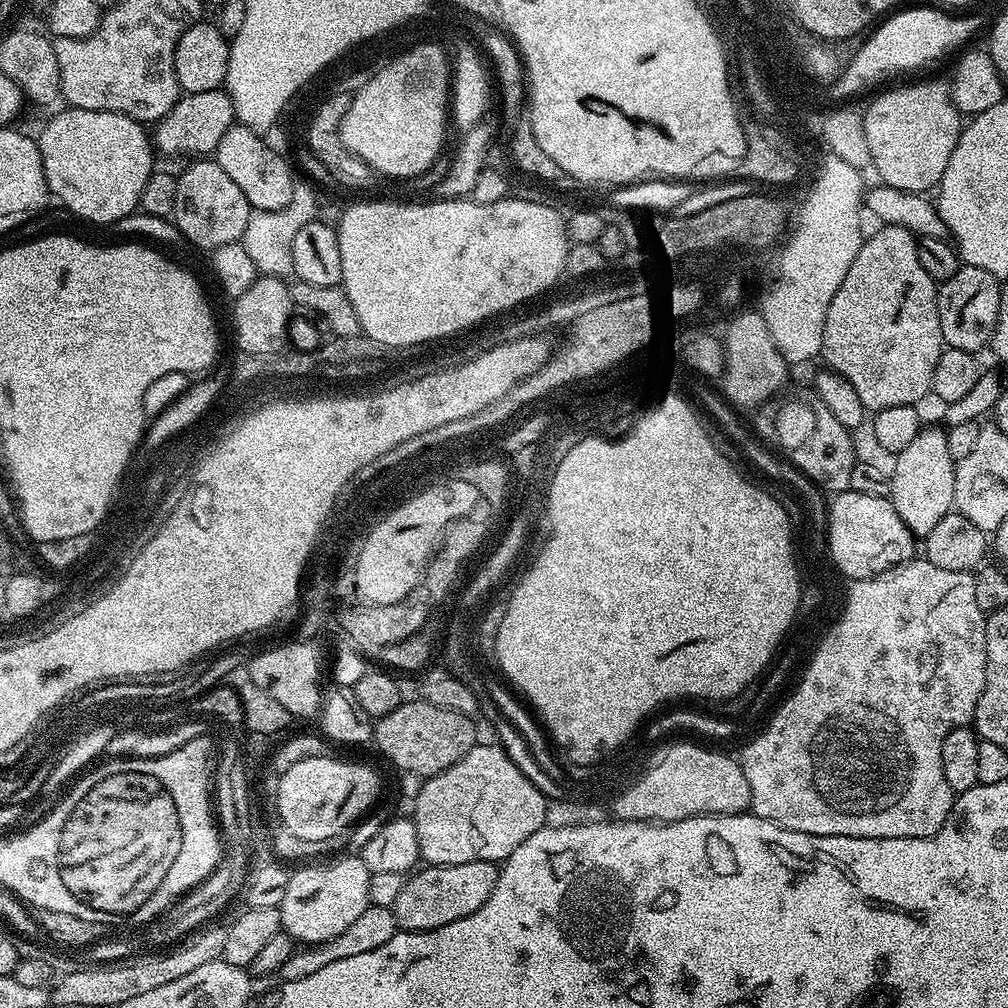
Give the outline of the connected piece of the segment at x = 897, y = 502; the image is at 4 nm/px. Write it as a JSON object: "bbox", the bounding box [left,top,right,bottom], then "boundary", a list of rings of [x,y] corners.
{"bbox":[890,427,957,538],"boundary":[[[921,427],[918,438],[914,438],[914,442],[910,442],[910,446],[906,446],[906,450],[895,453],[896,469],[891,469],[890,472],[892,477],[890,499],[894,510],[898,510],[898,514],[906,522],[909,530],[912,531],[912,535],[917,538],[928,536],[934,530],[934,526],[938,526],[938,522],[942,522],[942,518],[946,518],[946,514],[953,511],[954,508],[954,482],[957,461],[953,460],[950,454],[950,446],[946,446],[947,431],[943,427],[940,428]]]}

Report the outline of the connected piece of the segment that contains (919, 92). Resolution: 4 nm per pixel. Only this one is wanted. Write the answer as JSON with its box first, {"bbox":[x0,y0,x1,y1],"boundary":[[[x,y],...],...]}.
{"bbox":[862,80,962,194],"boundary":[[[928,80],[925,84],[908,84],[905,88],[892,88],[889,92],[884,92],[881,96],[876,96],[868,104],[868,109],[863,109],[862,115],[864,117],[866,143],[869,147],[869,154],[871,156],[871,167],[876,168],[876,172],[881,176],[883,183],[890,188],[897,188],[903,192],[918,192],[921,194],[927,193],[927,188],[935,189],[939,185],[942,174],[946,170],[946,166],[950,162],[950,154],[954,150],[954,146],[960,137],[960,130],[962,127],[962,113],[956,109],[956,105],[952,102],[952,93],[949,85],[944,84],[940,80]]]}

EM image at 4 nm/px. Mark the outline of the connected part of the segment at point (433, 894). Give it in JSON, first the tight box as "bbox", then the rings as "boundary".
{"bbox":[391,862,500,932],"boundary":[[[462,862],[447,866],[424,866],[413,871],[405,879],[402,890],[396,901],[392,903],[391,910],[396,919],[397,929],[406,932],[429,932],[435,928],[446,926],[450,922],[458,922],[458,918],[466,918],[474,914],[494,894],[494,886],[500,877],[500,869],[493,862]]]}

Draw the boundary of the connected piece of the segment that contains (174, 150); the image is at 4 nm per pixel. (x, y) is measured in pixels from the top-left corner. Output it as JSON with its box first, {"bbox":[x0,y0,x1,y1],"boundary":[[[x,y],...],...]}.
{"bbox":[154,88,234,158],"boundary":[[[215,88],[202,94],[189,92],[181,95],[176,105],[162,119],[155,121],[154,148],[164,156],[188,156],[187,158],[204,158],[215,153],[229,127],[234,124],[232,100],[227,91]]]}

